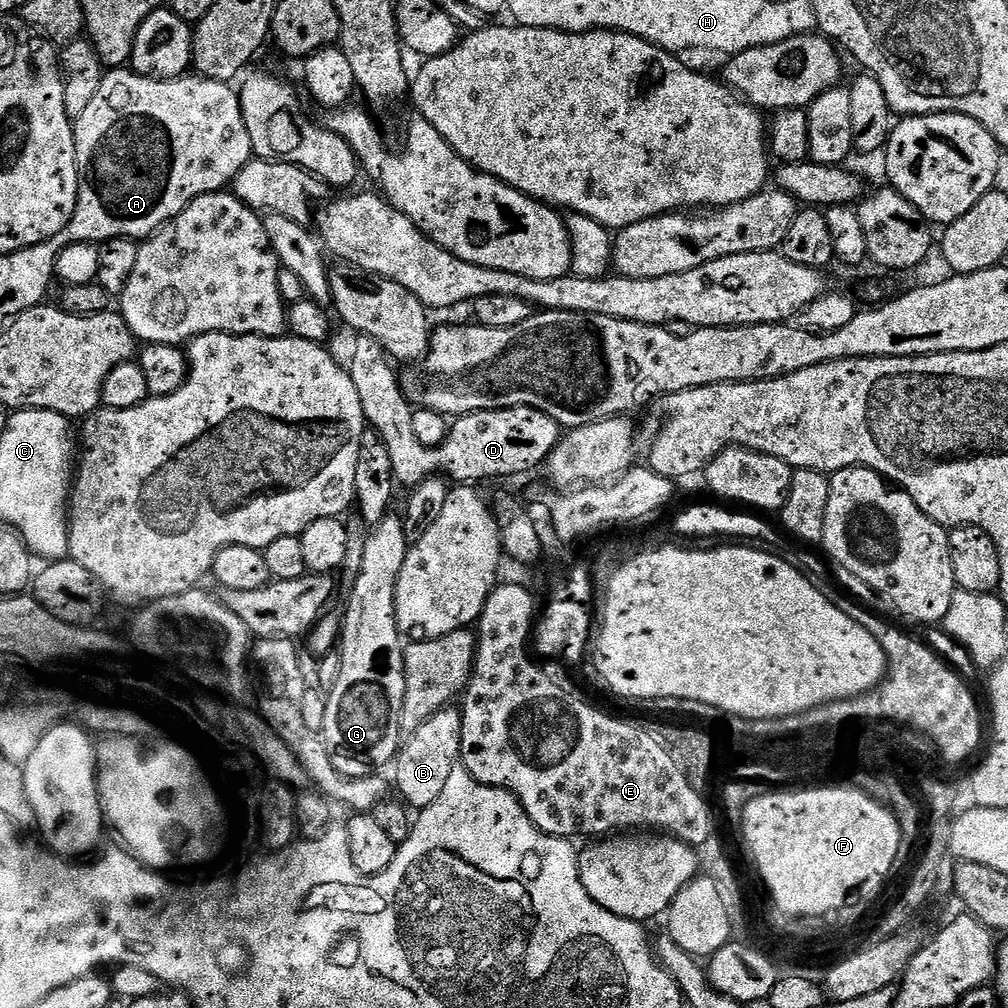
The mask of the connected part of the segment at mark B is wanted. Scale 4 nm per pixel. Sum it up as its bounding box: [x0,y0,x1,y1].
[394,706,462,810]

